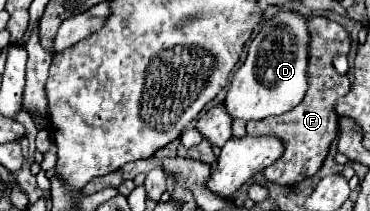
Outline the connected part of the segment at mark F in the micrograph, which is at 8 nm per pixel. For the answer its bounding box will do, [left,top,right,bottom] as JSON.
[247,17,351,185]

